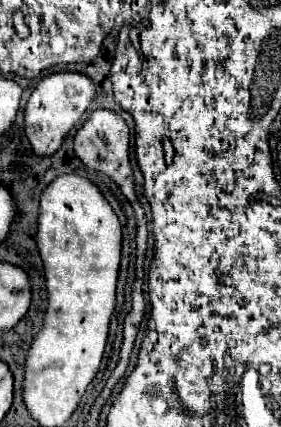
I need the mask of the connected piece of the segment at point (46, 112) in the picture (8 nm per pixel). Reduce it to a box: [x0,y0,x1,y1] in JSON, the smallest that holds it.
[24,72,96,156]

